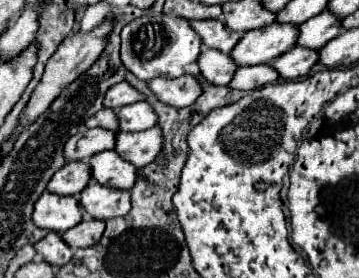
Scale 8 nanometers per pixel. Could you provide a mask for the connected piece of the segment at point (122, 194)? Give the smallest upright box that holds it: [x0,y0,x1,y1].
[80,181,132,221]

